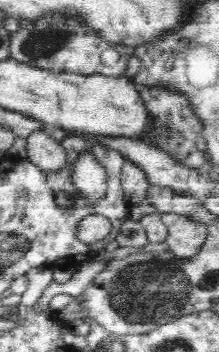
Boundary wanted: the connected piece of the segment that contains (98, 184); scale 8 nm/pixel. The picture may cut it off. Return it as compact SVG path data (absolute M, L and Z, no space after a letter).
M84 154L75 165L73 180L77 194L88 196L89 199L100 199L107 191L104 168L96 162L94 154Z

